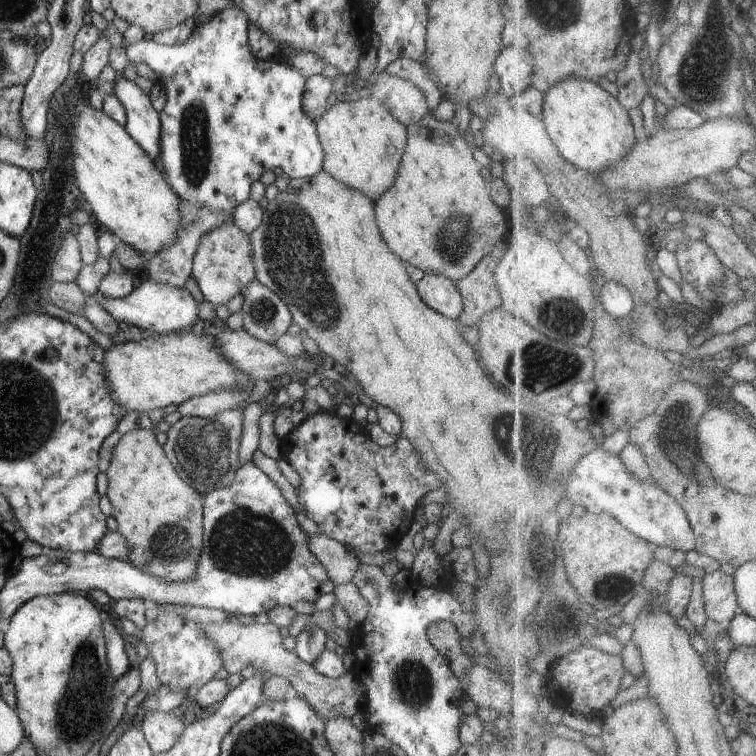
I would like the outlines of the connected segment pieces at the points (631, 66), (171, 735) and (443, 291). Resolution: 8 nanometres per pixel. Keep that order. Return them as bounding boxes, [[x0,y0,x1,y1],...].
[[618,54,648,110],[142,711,186,754],[416,273,463,322]]

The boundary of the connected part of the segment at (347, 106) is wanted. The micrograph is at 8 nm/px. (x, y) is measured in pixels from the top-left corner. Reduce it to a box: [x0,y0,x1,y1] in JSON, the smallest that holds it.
[316,96,407,200]

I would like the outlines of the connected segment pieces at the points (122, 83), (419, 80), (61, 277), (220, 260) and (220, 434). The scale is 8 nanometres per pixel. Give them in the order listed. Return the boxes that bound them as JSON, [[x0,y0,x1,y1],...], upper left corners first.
[[112,73,165,174],[384,58,443,112],[50,228,84,284],[191,223,255,307],[163,409,242,494]]

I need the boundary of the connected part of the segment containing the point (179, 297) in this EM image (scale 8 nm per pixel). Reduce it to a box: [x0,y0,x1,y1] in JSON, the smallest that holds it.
[93,280,198,333]

